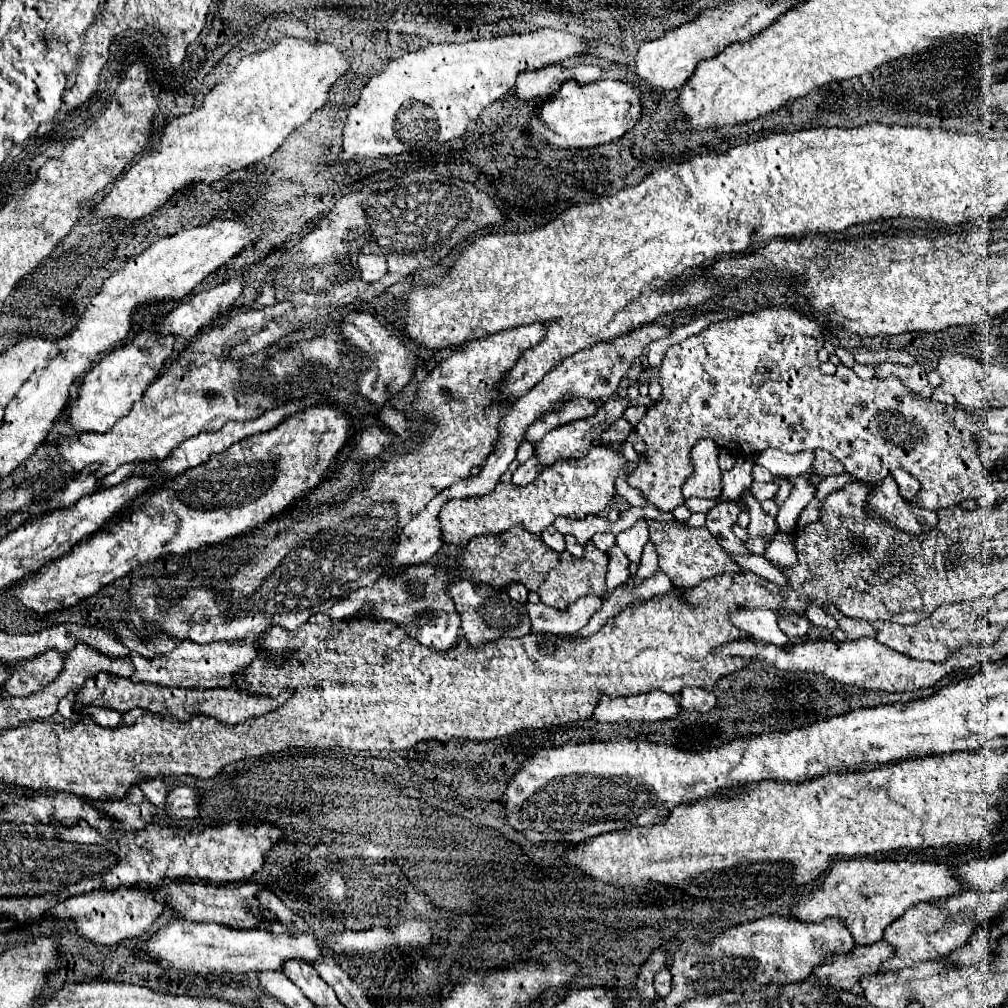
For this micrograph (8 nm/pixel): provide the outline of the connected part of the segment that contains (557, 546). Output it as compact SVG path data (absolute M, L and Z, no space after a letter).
M549 525L549 529L545 529L545 533L541 533L541 539L543 539L543 543L549 549L553 549L557 553L565 551L565 539L563 539L563 535L559 531L555 531L551 525Z

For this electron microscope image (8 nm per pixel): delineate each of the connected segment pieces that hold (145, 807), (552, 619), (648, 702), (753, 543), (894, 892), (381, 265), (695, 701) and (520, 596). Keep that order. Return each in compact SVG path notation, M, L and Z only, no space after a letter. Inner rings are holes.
M133 787L129 791L127 799L99 803L99 809L105 811L107 815L115 817L117 821L121 821L127 827L127 831L145 829L149 823L153 823L153 817L157 811L155 805L143 795L143 791L139 787Z
M583 597L577 599L569 609L559 611L551 609L543 603L525 603L525 609L531 617L531 629L533 633L577 633L581 627L587 625L587 621L601 609L599 597Z
M663 691L641 693L633 697L601 697L593 713L599 723L625 723L625 721L663 721L673 719L681 705Z
M757 537L757 539L747 539L745 541L745 547L749 549L749 553L751 555L763 555L765 553L765 549L769 547L769 543L771 543L771 539L765 539L765 537Z
M841 859L833 863L833 867L825 875L825 881L811 895L799 897L791 913L807 921L823 921L831 915L841 917L843 921L847 921L847 929L853 933L857 945L873 945L881 941L885 927L899 919L915 903L951 897L961 891L957 879L951 877L953 869L935 863Z
M359 255L361 277L365 281L377 281L387 272L385 257L376 255Z
M683 687L681 689L681 705L683 705L683 709L711 711L715 707L715 695L711 691L699 689L699 687Z
M519 583L510 585L507 588L507 593L513 600L521 601L521 603L525 603L527 601L527 595L529 595L529 591Z

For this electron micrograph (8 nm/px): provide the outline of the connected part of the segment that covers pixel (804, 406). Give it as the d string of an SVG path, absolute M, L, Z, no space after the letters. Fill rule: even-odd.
M773 307L715 323L707 331L689 337L683 343L671 345L661 365L661 387L665 399L649 407L643 421L635 427L647 445L645 457L649 457L649 461L641 461L629 475L627 483L637 487L647 503L657 507L661 513L673 511L683 503L681 487L693 473L689 459L691 449L697 441L711 439L723 449L745 455L761 453L769 447L787 453L825 449L845 465L849 475L861 481L883 481L891 471L905 469L913 477L921 479L921 493L913 503L929 511L955 507L967 499L979 499L987 489L991 489L991 477L985 473L981 459L977 457L977 445L973 445L973 437L979 429L973 415L955 405L917 397L893 377L887 377L885 381L859 379L845 365L839 365L835 375L823 375L817 351L824 343L825 335L815 321L797 311Z

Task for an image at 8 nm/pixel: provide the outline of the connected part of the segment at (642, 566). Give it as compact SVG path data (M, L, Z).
M647 543L643 547L643 555L641 555L641 561L639 561L639 569L637 569L635 575L631 575L631 581L633 583L641 583L641 581L653 577L657 571L659 571L659 565L657 565L655 545L653 543Z

